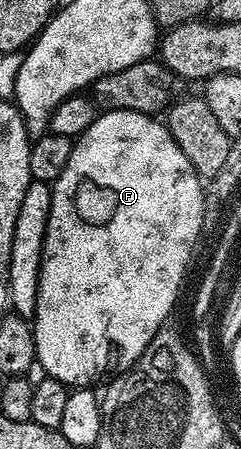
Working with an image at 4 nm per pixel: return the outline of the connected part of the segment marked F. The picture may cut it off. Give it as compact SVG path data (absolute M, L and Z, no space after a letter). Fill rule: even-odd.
M103 111L96 114L89 127L74 140L74 144L73 153L69 153L69 165L65 165L65 173L57 177L51 188L52 207L49 209L48 229L44 237L33 330L38 366L40 368L43 366L47 370L44 372L50 378L66 383L68 388L91 389L96 386L94 383L102 384L108 377L130 371L133 364L141 357L141 353L145 353L149 341L153 341L159 328L170 320L167 318L175 307L179 286L187 275L190 251L202 229L205 187L193 165L189 165L189 157L185 157L177 141L173 141L166 122L150 115L142 115L136 111Z

